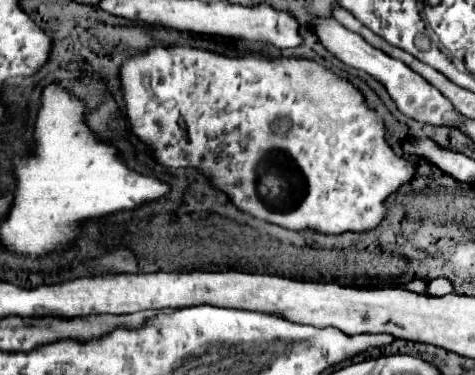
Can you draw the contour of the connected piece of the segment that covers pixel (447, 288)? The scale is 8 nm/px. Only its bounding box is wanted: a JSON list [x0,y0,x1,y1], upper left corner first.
[427,280,453,296]

